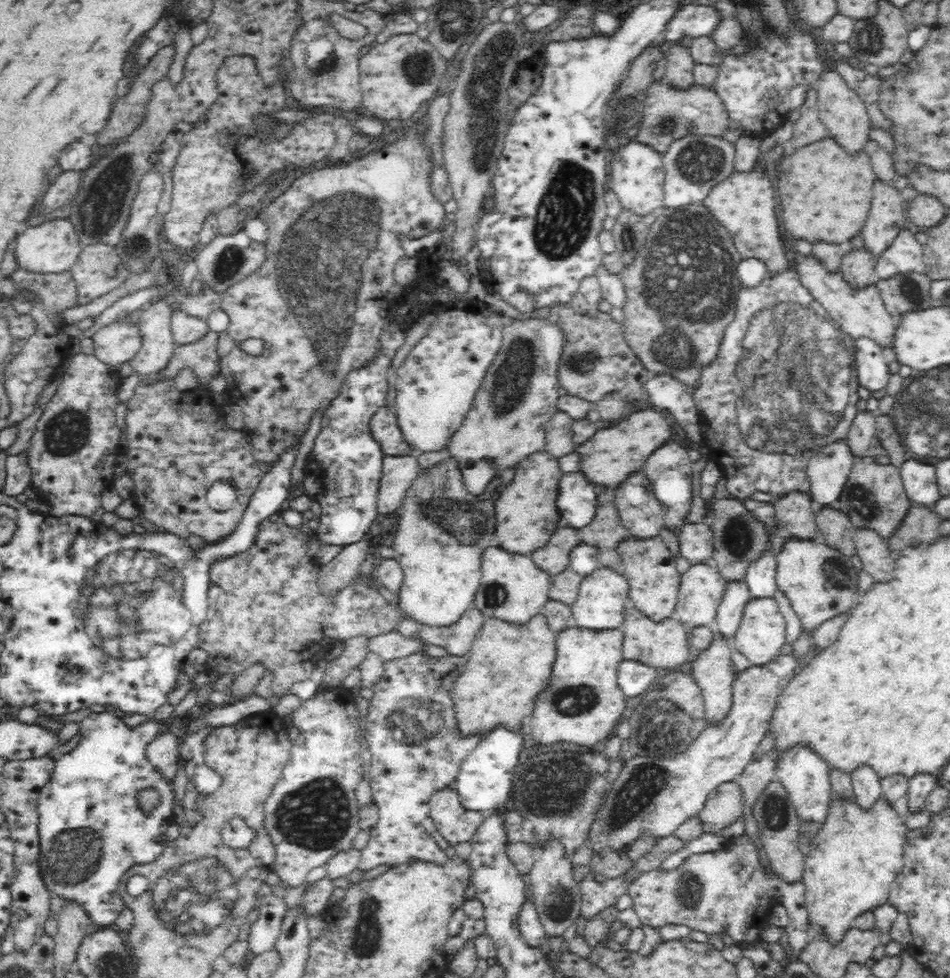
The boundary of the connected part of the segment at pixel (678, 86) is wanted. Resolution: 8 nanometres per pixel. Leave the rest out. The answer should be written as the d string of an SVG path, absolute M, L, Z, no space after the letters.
M681 44L670 48L665 54L667 66L665 68L664 80L672 89L687 92L696 86L693 74L696 64L689 49Z

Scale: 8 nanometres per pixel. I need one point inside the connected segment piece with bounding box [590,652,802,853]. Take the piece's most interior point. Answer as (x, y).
(653, 793)

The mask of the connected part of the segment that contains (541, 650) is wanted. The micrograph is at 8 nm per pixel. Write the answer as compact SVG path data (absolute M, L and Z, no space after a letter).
M543 612L536 613L526 624L513 624L508 620L501 620L500 617L486 617L471 644L466 670L458 678L455 687L454 699L462 732L488 731L500 723L509 724L513 729L525 727L534 712L538 696L552 678L557 656L556 644L557 632L551 628Z

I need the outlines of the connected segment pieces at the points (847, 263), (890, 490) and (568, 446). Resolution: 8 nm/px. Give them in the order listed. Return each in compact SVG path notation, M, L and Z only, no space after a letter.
M863 249L846 251L841 261L840 275L850 288L864 288L873 283L875 262L876 259Z
M864 456L853 461L848 482L840 498L830 506L847 514L856 529L872 529L888 539L901 527L912 505L906 494L899 467L892 463L878 464L872 457Z
M556 411L546 424L543 448L558 458L572 452L576 448L572 428L574 421L568 412Z

